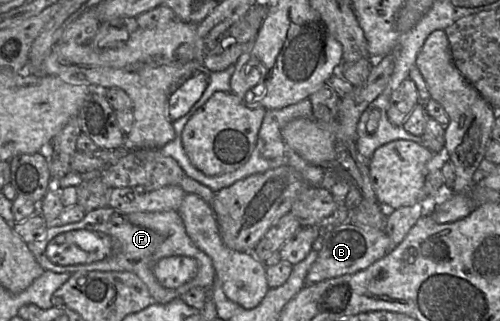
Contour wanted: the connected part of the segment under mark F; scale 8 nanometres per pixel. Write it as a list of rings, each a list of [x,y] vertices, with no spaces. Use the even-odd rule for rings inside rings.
[[[105,207],[101,209],[95,209],[85,214],[84,218],[77,222],[68,225],[50,225],[44,235],[44,237],[36,242],[28,244],[28,248],[34,256],[37,263],[41,266],[44,271],[50,271],[56,274],[75,274],[78,272],[92,272],[92,271],[100,271],[100,272],[131,272],[137,275],[147,286],[150,296],[152,298],[152,302],[158,304],[166,304],[175,299],[180,299],[180,297],[195,287],[200,287],[209,292],[209,297],[212,298],[210,294],[210,290],[215,282],[215,270],[213,263],[209,256],[207,256],[204,252],[202,252],[190,239],[187,235],[182,218],[180,217],[177,211],[164,211],[164,212],[140,212],[140,213],[123,213],[119,210]],[[77,230],[88,230],[99,232],[107,235],[112,242],[113,252],[107,257],[94,261],[88,264],[71,264],[68,266],[56,266],[49,261],[46,256],[46,248],[48,243],[57,237],[60,234],[77,231]],[[171,256],[186,256],[193,258],[197,263],[197,273],[194,278],[192,278],[187,283],[174,288],[168,289],[164,288],[159,284],[157,279],[154,276],[153,268],[155,264],[162,258],[171,257]]]

